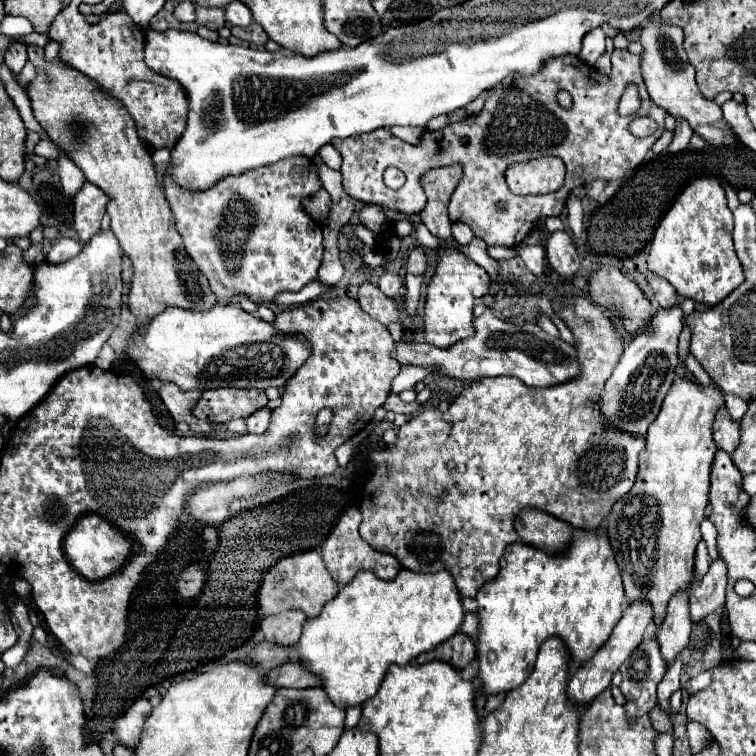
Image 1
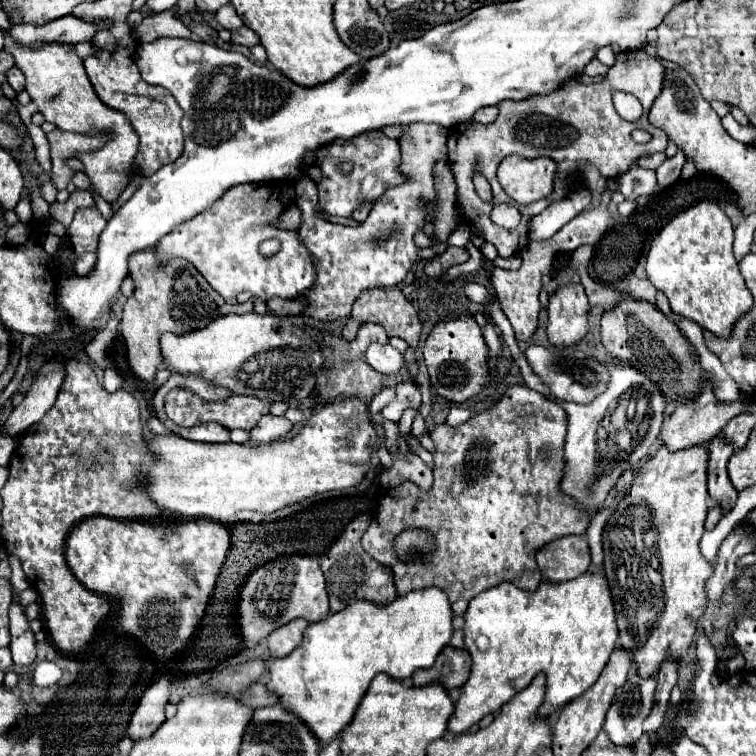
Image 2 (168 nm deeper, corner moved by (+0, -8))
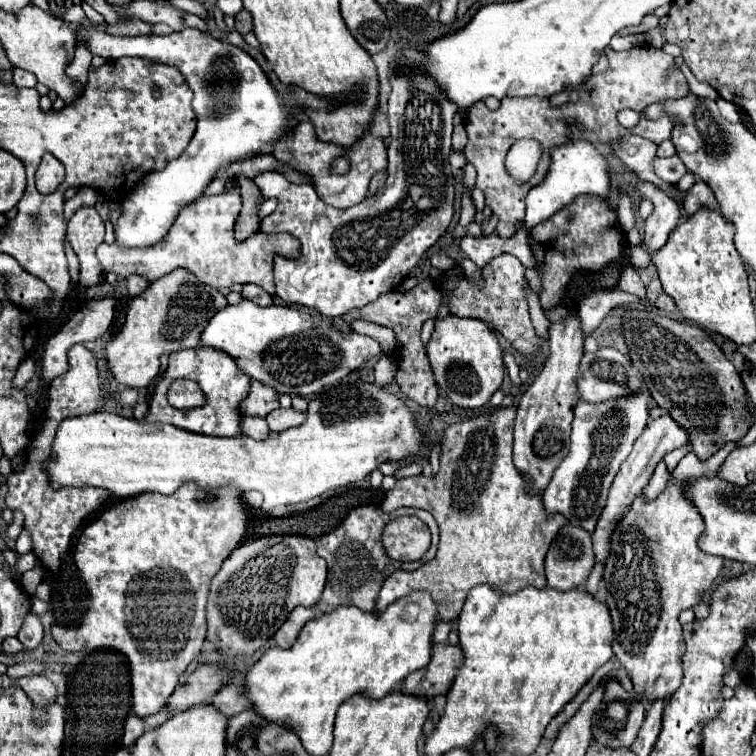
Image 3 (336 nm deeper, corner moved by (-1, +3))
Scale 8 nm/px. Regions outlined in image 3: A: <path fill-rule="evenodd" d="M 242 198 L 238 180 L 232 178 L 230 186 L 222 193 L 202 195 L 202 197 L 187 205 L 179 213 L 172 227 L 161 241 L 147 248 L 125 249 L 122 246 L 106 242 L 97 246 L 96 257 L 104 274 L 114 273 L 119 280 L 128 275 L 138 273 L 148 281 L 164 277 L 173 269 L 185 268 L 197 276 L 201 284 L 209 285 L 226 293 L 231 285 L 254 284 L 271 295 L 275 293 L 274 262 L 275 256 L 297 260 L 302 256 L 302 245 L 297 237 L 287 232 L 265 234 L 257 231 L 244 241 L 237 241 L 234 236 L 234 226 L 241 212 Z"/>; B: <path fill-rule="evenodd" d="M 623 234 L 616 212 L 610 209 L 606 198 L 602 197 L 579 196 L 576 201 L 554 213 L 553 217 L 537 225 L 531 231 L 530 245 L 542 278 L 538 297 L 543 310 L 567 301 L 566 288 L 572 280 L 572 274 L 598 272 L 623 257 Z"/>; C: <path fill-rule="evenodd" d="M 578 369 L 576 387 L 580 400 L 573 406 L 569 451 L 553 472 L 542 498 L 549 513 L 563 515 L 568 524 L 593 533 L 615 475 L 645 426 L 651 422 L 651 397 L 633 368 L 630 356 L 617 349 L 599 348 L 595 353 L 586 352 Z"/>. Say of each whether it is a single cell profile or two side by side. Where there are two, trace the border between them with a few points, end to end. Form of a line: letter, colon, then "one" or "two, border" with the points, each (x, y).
A: one
B: one
C: two, border (643, 385), (638, 391), (630, 395), (612, 397), (596, 402), (580, 400)

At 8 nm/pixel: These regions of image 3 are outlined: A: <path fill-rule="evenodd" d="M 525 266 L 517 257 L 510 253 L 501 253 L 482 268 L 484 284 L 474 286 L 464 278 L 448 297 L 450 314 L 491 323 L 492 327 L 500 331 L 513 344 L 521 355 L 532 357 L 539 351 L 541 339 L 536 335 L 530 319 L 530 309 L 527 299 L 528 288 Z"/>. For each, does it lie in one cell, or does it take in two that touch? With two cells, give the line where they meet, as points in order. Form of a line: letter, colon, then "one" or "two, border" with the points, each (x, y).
A: one

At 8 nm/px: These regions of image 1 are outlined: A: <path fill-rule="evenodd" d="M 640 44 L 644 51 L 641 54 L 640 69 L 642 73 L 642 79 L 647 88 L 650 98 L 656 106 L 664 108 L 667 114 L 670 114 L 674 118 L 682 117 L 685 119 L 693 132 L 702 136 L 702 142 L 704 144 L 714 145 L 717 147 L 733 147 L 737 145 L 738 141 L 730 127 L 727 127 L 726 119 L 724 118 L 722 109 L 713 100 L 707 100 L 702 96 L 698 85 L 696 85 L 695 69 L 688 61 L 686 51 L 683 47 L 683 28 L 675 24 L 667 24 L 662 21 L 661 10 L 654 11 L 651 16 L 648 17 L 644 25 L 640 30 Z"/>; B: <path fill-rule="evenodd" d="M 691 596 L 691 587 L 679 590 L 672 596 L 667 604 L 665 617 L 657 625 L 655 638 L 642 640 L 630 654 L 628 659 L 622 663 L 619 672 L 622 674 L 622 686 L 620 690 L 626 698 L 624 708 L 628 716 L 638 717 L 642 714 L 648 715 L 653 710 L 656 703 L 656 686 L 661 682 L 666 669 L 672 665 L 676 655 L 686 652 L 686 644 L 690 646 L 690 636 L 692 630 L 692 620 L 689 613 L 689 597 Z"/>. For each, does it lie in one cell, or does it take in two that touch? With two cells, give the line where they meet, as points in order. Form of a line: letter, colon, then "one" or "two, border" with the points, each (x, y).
A: one
B: two, border (655, 637), (661, 656), (668, 665)

